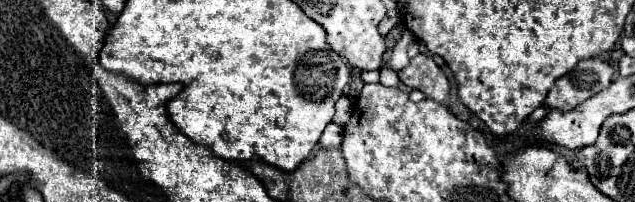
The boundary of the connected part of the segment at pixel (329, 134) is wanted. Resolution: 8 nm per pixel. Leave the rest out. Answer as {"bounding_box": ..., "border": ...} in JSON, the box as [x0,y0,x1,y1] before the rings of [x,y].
{"bounding_box":[321,123,341,147],"border":[[[329,123],[327,129],[321,135],[321,147],[333,147],[333,145],[341,145],[341,127],[335,123]]]}

